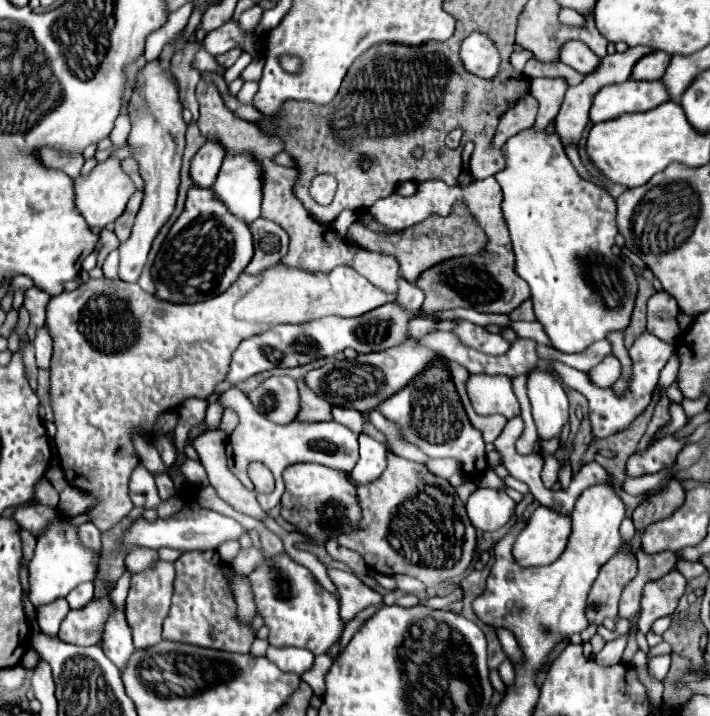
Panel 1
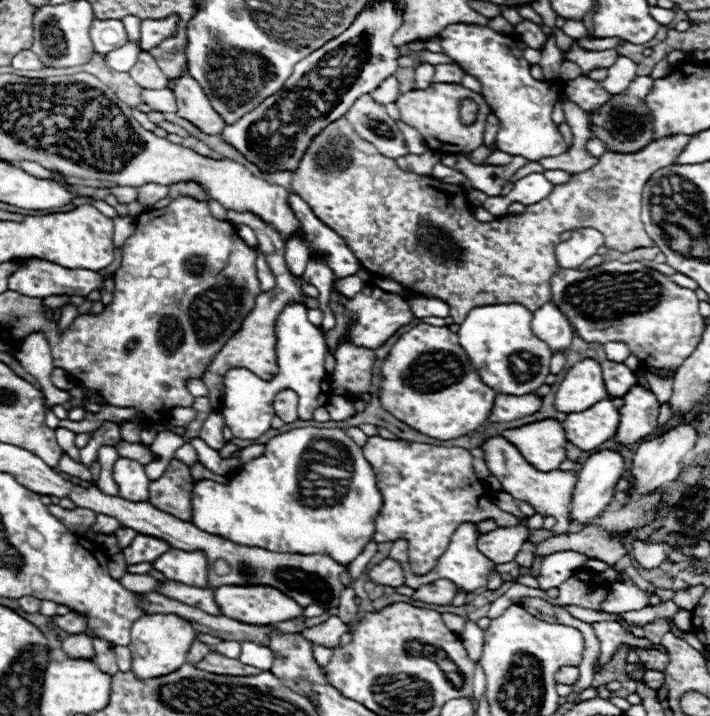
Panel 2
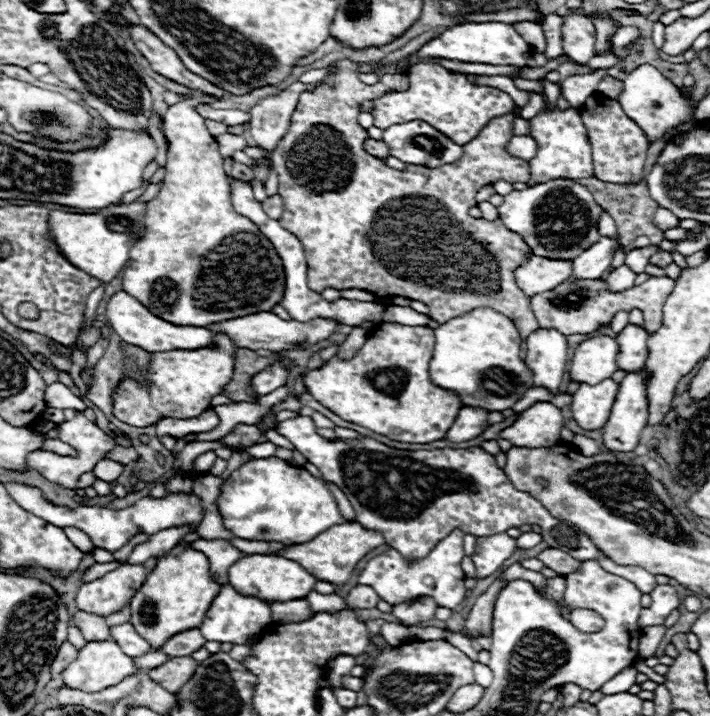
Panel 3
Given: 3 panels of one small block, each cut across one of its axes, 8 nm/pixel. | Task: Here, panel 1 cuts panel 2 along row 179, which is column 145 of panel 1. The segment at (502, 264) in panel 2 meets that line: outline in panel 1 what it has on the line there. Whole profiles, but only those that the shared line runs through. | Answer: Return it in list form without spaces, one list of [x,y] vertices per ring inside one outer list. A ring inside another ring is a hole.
[[[276,264],[256,276],[242,274],[226,292],[196,304],[160,302],[138,284],[110,280],[106,276],[88,280],[72,292],[52,296],[46,308],[46,324],[54,340],[50,394],[54,424],[58,428],[58,458],[68,484],[92,494],[92,478],[130,478],[138,464],[130,434],[138,432],[152,436],[152,426],[160,412],[178,408],[182,400],[188,400],[190,396],[208,398],[214,386],[224,380],[230,356],[240,340],[266,332],[276,324],[300,324],[324,316],[362,316],[364,312],[394,300],[396,294],[386,294],[374,288],[350,264],[338,266],[330,274],[302,272],[298,268]],[[158,562],[154,568],[144,570],[132,576],[132,586],[126,598],[126,620],[132,628],[132,638],[136,648],[150,648],[162,640],[162,620],[168,614],[170,598],[172,598],[172,580],[174,580],[174,566],[172,562]]]

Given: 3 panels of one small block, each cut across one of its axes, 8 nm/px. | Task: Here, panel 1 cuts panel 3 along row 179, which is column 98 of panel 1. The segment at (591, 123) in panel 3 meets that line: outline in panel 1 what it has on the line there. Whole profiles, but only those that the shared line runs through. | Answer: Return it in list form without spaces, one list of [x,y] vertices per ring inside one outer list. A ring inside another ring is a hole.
[[[110,596],[104,598],[92,598],[90,604],[86,604],[80,610],[70,610],[68,616],[60,624],[58,636],[64,642],[76,644],[76,646],[92,646],[102,640],[104,626],[108,618],[114,614],[114,604]]]

